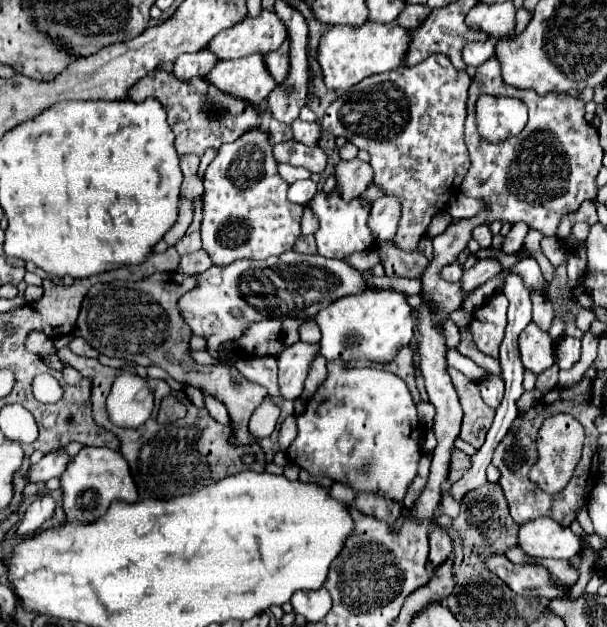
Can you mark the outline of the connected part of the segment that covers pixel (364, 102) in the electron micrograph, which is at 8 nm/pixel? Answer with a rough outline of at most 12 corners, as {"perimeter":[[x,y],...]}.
{"perimeter":[[446,55],[372,75],[322,127],[370,153],[414,251],[468,173],[470,77]]}

